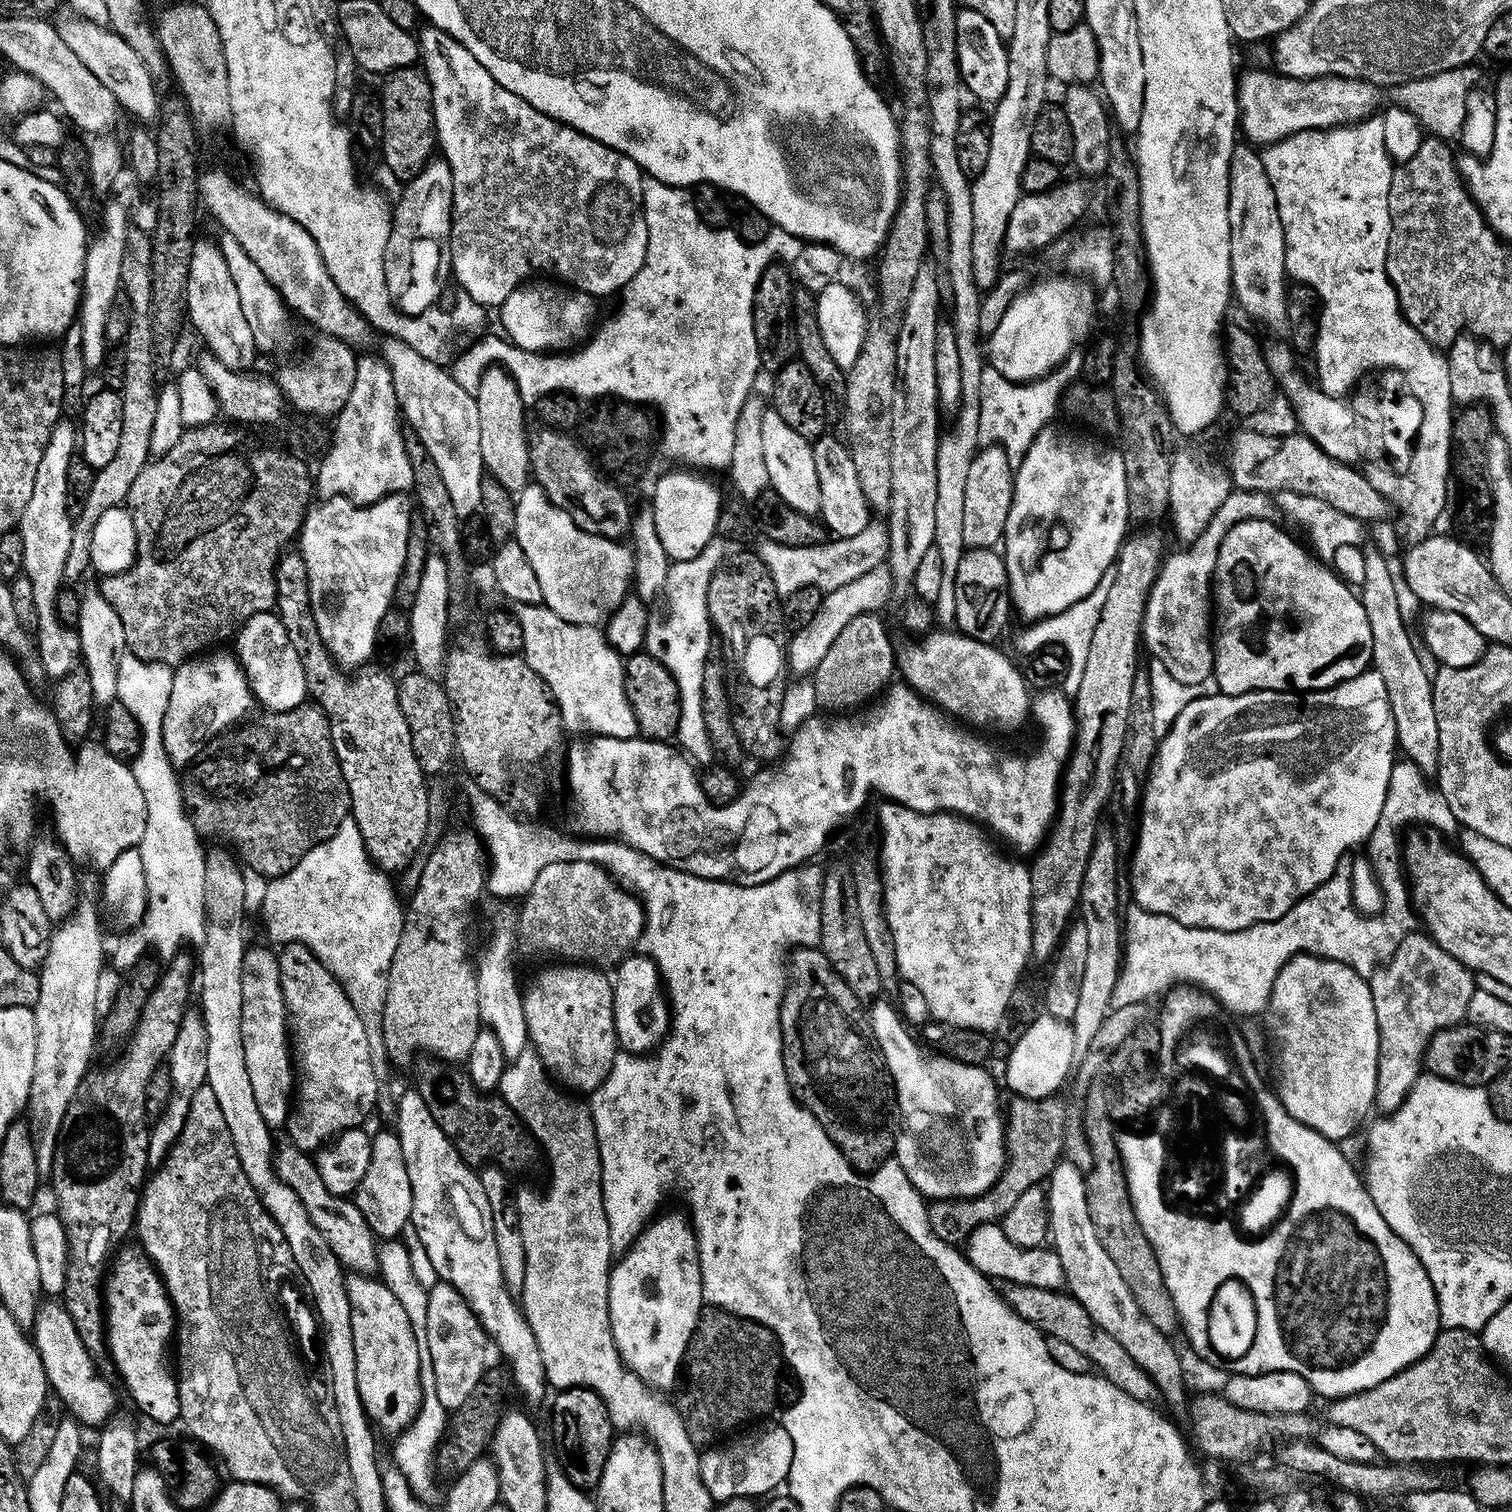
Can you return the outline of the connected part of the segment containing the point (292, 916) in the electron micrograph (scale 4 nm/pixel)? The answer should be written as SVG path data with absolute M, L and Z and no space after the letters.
M349 818L331 839L312 848L298 866L269 883L260 916L273 941L270 942L278 946L306 945L337 978L348 998L368 996L368 1000L372 1000L372 996L380 996L380 992L368 992L368 984L372 984L372 988L389 988L388 972L404 929L405 909L398 900L395 885L393 888L389 880L389 875L371 858L357 822Z

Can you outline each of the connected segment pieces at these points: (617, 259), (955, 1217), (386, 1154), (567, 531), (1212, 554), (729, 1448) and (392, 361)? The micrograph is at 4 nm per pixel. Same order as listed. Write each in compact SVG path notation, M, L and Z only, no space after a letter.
M453 36L444 40L444 44L432 44L428 48L428 61L422 64L423 71L428 73L428 81L432 83L432 93L434 94L434 112L436 114L436 136L438 148L453 171L454 194L452 212L452 261L451 271L456 271L456 280L464 287L463 295L481 305L487 310L499 310L504 307L506 298L514 294L516 288L521 287L525 282L531 281L535 272L541 272L541 277L555 278L557 281L565 280L568 284L573 284L577 293L591 298L598 296L610 296L614 292L621 293L632 279L641 272L646 262L648 253L648 227L644 221L644 186L646 174L628 156L615 152L613 148L608 148L602 142L582 134L577 128L572 128L568 124L560 124L552 120L546 114L534 110L530 102L518 98L510 90L506 90L457 41L452 44Z
M1013 1097L1012 1104L1006 1116L1005 1143L1008 1146L1009 1162L1004 1173L995 1181L995 1188L989 1193L982 1194L979 1199L971 1202L961 1201L937 1201L929 1207L929 1220L934 1232L939 1238L950 1245L961 1245L971 1236L978 1227L1003 1221L1003 1219L1014 1210L1014 1206L1023 1199L1032 1188L1036 1187L1041 1181L1047 1181L1054 1173L1055 1168L1063 1161L1065 1149L1065 1129L1064 1110L1057 1099L1030 1100L1026 1098Z
M395 1131L375 1133L372 1141L373 1156L366 1176L359 1184L354 1201L368 1220L377 1237L392 1240L412 1222L412 1192L402 1142Z
M529 486L519 493L514 540L525 551L542 586L543 607L566 622L583 628L603 625L612 619L633 591L635 551L627 543L608 540L580 529L574 518L552 505L550 498L538 486Z
M1222 506L1209 528L1196 541L1183 550L1165 559L1160 576L1148 599L1148 609L1144 615L1143 643L1153 652L1155 659L1168 660L1172 672L1188 684L1204 680L1204 676L1214 676L1216 671L1216 650L1214 647L1214 581L1218 554L1222 542L1235 522L1228 518L1230 506Z
M783 1426L768 1428L741 1440L731 1440L724 1442L729 1444L709 1447L701 1455L702 1480L706 1490L710 1490L713 1501L767 1497L779 1489L776 1488L779 1484L781 1487L787 1481L794 1466L794 1442Z
M389 339L382 358L392 370L394 390L407 427L414 431L415 439L424 444L429 457L438 466L450 493L456 514L462 522L479 513L482 484L486 469L482 456L481 419L478 402L472 392L462 390L454 382L451 371L418 354L400 340Z

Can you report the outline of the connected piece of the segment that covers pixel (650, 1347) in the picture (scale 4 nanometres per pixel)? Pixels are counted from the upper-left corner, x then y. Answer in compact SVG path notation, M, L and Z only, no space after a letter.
M672 1212L652 1221L633 1247L627 1249L624 1261L612 1270L610 1282L610 1314L614 1342L629 1372L639 1376L654 1389L671 1390L682 1376L684 1356L706 1307L704 1279L700 1265L700 1247L696 1230L687 1215Z

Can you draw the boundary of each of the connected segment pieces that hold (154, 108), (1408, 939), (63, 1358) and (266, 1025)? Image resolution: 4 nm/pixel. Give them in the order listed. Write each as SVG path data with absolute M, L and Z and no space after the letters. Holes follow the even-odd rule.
M91 22L84 24L76 28L80 36L71 37L70 40L72 48L78 50L82 62L89 67L99 81L104 82L113 91L121 109L127 115L129 112L130 115L137 116L140 120L159 121L162 103L160 104L160 96L156 93L158 82L150 74L147 66L140 63L140 55L115 32L101 30Z
M1417 930L1417 931L1413 932L1411 935L1405 937L1403 942L1401 942L1400 948L1397 949L1396 955L1393 956L1391 960L1389 960L1383 966L1380 966L1376 969L1376 972L1373 973L1373 975L1370 979L1370 983L1372 985L1372 997L1374 998L1374 1010L1378 1014L1378 1030L1380 1031L1380 1065L1378 1066L1378 1090L1376 1091L1375 1101L1377 1102L1378 1106L1381 1104L1388 1104L1388 1106L1394 1106L1394 1112L1398 1111L1398 1109L1404 1104L1404 1101L1407 1100L1407 1098L1408 1098L1408 1093L1412 1091L1412 1088L1416 1085L1417 1080L1421 1079L1422 1073L1425 1071L1425 1056L1427 1054L1428 1047L1431 1044L1431 1040L1435 1038L1434 1030L1432 1030L1432 1032L1430 1032L1430 1030L1428 1030L1428 1028L1424 1028L1424 1026L1426 1026L1426 1022L1432 1022L1432 1020L1430 1020L1430 1018L1428 1018L1428 1020L1426 1020L1426 1014L1430 1014L1430 1016L1432 1016L1432 1014L1434 1014L1434 1016L1436 1016L1436 1018L1434 1018L1434 1024L1436 1024L1436 1020L1438 1020L1438 1022L1440 1022L1440 1024L1444 1024L1445 1026L1446 1026L1446 1022L1448 1022L1448 1020L1452 1020L1458 1026L1458 1018L1462 1018L1462 1017L1460 1017L1460 1014L1462 1014L1462 1004L1460 1004L1460 1002L1458 1002L1458 1004L1456 1004L1456 1002L1434 1002L1434 996L1436 996L1436 988L1434 988L1434 990L1432 990L1432 982L1430 982L1430 978L1434 978L1434 976L1436 976L1436 974L1432 974L1432 972L1430 972L1430 968L1428 968L1428 966L1426 966L1426 962L1428 962L1428 958L1430 958L1430 952L1432 952L1432 958L1436 958L1436 960L1438 960L1438 952L1440 952L1442 950L1442 946L1438 946L1436 944L1436 941L1432 939L1431 935L1425 934L1423 931ZM1400 948L1414 948L1414 950L1412 950L1412 952L1408 952L1408 956L1412 956L1412 958L1408 958L1408 960L1406 960L1406 958L1404 958L1404 966L1402 966L1402 949L1400 949Z
M48 1302L37 1311L34 1323L34 1343L44 1363L51 1391L64 1399L64 1404L81 1425L99 1429L113 1419L116 1396L112 1388L99 1376L98 1365L86 1350L68 1309L60 1302ZM100 1424L100 1425L99 1425Z
M253 947L244 954L244 986L254 986L254 984L258 986L258 982L262 980L262 994L244 994L242 1034L245 1042L246 1068L250 1074L254 1096L261 1108L262 1118L265 1119L269 1128L280 1130L288 1121L290 1105L294 1100L294 1084L292 1088L294 1056L290 1051L289 1020L282 1020L289 1016L282 1016L282 1012L288 1012L288 1010L280 981L280 957L276 952L271 952L273 951L271 947L268 947L269 949L255 948ZM260 1000L264 1002L264 1006L250 1008L250 1002L256 1004Z

